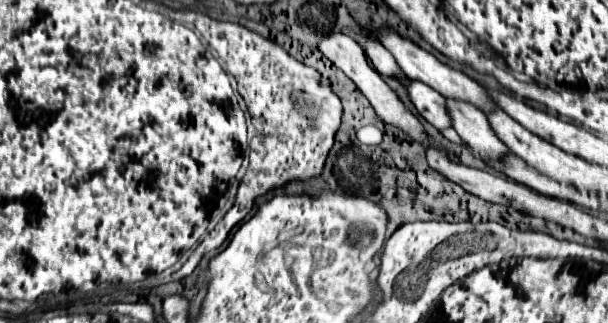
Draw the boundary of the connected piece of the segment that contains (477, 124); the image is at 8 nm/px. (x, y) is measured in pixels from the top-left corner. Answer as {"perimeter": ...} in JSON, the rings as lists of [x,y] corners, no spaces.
{"perimeter":[[[448,97],[446,109],[450,113],[450,121],[456,133],[480,155],[488,159],[498,159],[504,153],[508,153],[508,147],[502,141],[498,141],[492,127],[488,125],[486,115],[476,105]]]}

